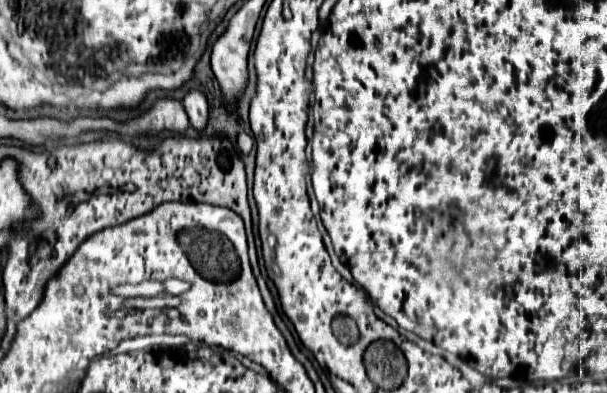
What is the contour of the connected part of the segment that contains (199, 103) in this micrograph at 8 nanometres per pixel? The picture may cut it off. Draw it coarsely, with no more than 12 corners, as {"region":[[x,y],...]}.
{"region":[[202,92],[184,96],[190,124],[202,132],[208,124],[208,104]]}

